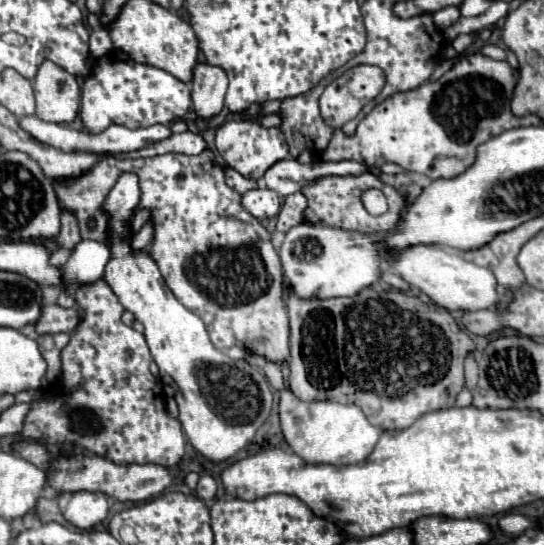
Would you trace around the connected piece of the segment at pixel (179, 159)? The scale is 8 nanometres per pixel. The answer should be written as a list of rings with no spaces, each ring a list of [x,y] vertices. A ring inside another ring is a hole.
[[[206,149],[204,153],[194,157],[180,155],[180,153],[164,153],[156,157],[122,159],[122,161],[108,157],[108,159],[100,159],[86,175],[78,179],[58,181],[54,185],[58,201],[62,203],[64,209],[76,213],[80,221],[82,239],[102,241],[108,237],[106,233],[108,215],[104,213],[102,203],[108,191],[118,181],[122,171],[132,171],[140,177],[140,187],[142,187],[140,209],[142,207],[152,209],[154,241],[150,247],[150,255],[156,259],[166,285],[180,299],[180,303],[206,323],[214,347],[228,349],[232,345],[238,345],[238,347],[246,347],[246,351],[262,355],[266,361],[272,361],[276,365],[286,363],[290,359],[290,325],[288,325],[288,309],[284,301],[286,289],[284,289],[280,257],[270,243],[270,235],[266,227],[262,227],[260,221],[254,219],[240,205],[242,195],[224,183],[224,169],[222,165],[218,165],[214,153]],[[90,219],[94,221],[94,227],[88,225]]]

